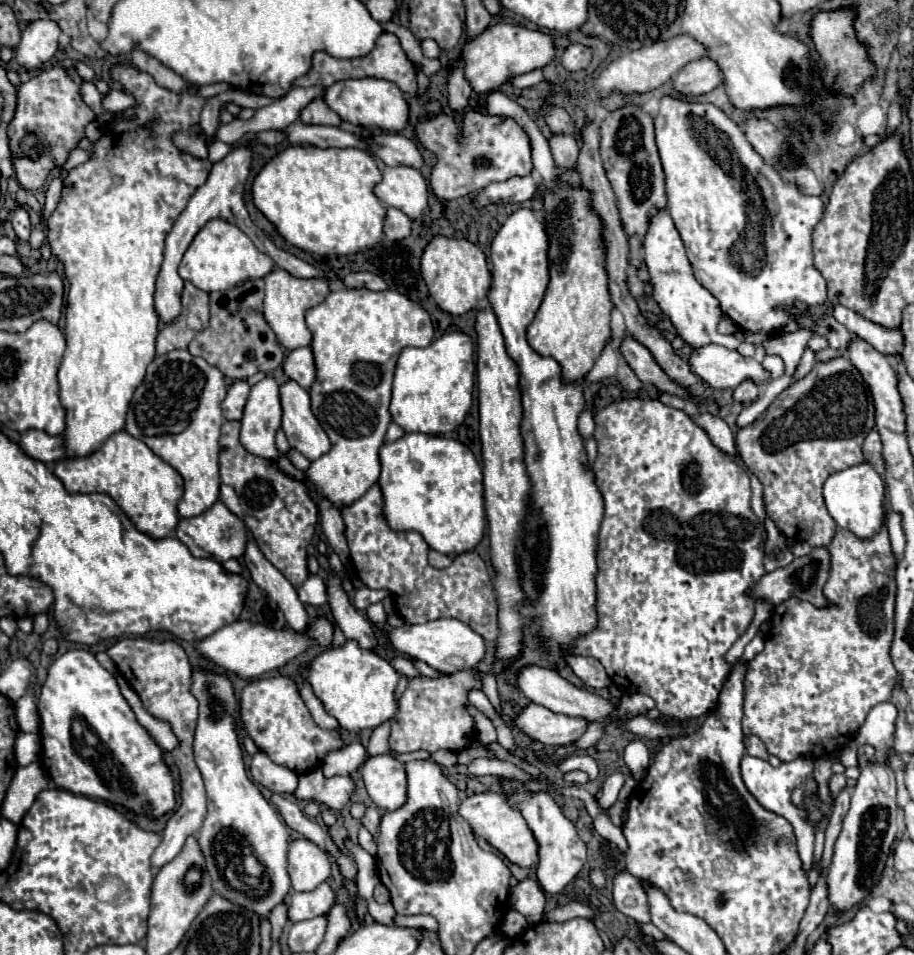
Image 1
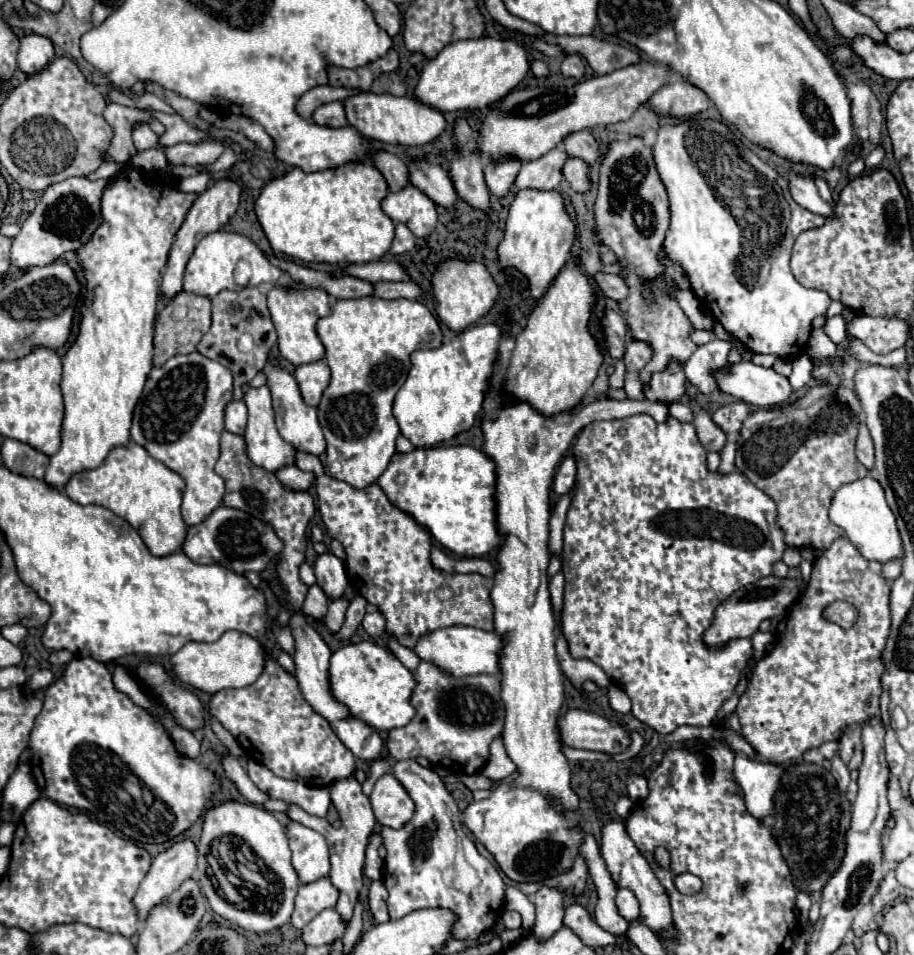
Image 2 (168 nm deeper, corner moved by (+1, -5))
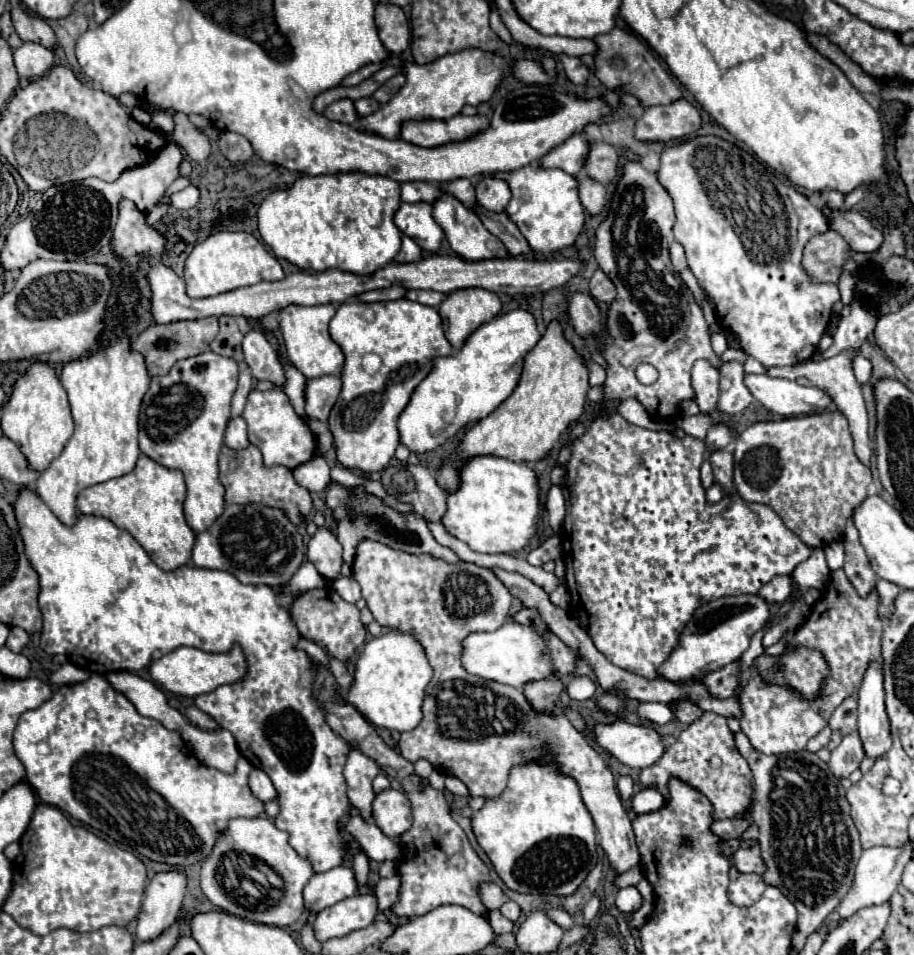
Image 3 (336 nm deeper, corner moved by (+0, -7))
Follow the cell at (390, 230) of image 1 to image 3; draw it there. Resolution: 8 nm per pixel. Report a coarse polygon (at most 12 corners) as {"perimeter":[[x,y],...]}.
{"perimeter":[[402,236],[394,262],[416,262],[420,246],[410,236]]}

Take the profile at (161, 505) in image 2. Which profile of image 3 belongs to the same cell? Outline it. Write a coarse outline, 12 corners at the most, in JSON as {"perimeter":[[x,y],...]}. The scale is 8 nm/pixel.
{"perimeter":[[142,454],[130,474],[82,490],[158,568],[190,564],[184,474]]}

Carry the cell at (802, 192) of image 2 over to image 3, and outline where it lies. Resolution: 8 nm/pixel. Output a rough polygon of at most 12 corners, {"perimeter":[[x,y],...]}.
{"perimeter":[[832,210],[830,228],[858,252],[874,252],[882,232],[856,210]]}

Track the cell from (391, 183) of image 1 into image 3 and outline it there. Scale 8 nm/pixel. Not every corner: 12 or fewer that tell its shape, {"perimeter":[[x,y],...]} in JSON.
{"perimeter":[[402,202],[394,224],[436,252],[444,238],[428,202]]}

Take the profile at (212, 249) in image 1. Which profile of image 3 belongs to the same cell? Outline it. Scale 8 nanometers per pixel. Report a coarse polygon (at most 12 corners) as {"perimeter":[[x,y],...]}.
{"perimeter":[[218,232],[186,258],[190,298],[208,298],[284,270],[248,232]]}

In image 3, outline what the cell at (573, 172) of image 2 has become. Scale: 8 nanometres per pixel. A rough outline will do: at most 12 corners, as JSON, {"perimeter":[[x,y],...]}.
{"perimeter":[[590,176],[578,178],[578,196],[590,214],[604,206],[606,188]]}

